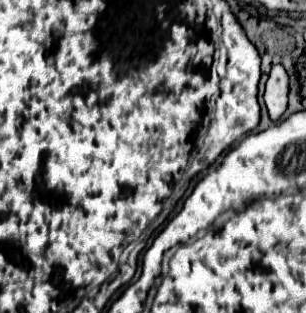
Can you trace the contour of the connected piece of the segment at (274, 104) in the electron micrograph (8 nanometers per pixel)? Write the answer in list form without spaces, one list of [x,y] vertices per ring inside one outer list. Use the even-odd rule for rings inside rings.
[[[273,65],[271,75],[267,79],[267,85],[265,85],[265,95],[263,95],[265,105],[269,109],[271,121],[279,121],[281,115],[285,113],[285,109],[287,109],[287,93],[289,93],[287,73],[285,73],[283,65]]]

